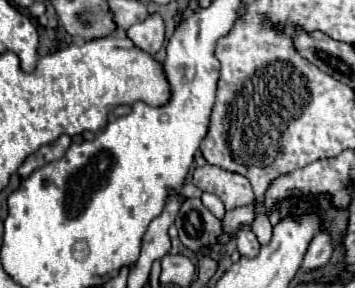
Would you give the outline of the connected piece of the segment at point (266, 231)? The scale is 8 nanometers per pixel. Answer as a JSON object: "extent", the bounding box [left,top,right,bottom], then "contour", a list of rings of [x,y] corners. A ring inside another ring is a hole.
{"extent":[252,209,272,245],"contour":[[[258,209],[258,215],[256,215],[254,223],[252,223],[252,231],[254,231],[254,235],[258,237],[260,245],[268,245],[268,241],[272,239],[272,225],[270,225],[270,221],[268,221],[268,217],[264,215],[262,209]]]}

